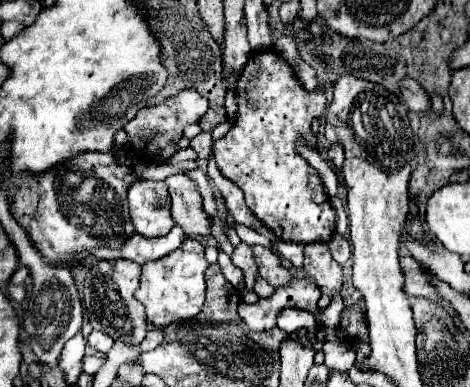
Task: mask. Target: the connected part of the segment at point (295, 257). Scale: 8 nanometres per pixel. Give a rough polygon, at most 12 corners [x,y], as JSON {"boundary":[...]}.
{"boundary":[[276,242],[280,256],[302,268],[304,244]]}

